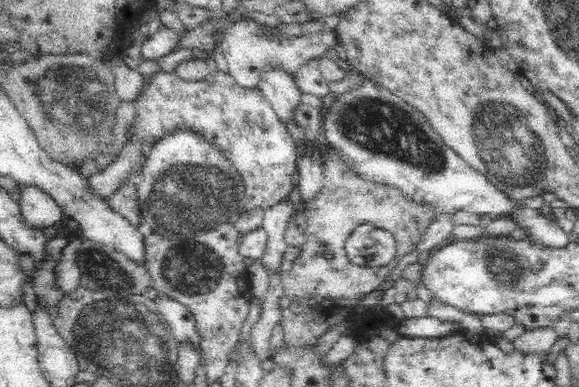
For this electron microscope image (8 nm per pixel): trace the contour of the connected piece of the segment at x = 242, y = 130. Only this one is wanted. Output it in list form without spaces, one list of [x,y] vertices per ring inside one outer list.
[[[219,70],[193,82],[177,77],[175,71],[159,71],[149,74],[149,86],[135,99],[134,108],[135,121],[131,130],[145,152],[179,130],[198,138],[202,136],[220,150],[245,186],[235,215],[268,209],[295,192],[299,158],[296,142],[257,87],[243,88],[230,73]]]

